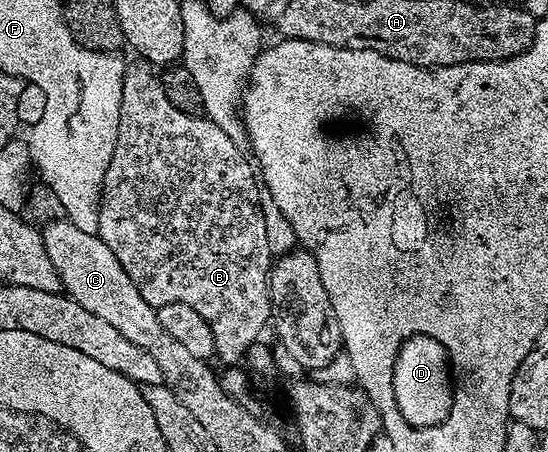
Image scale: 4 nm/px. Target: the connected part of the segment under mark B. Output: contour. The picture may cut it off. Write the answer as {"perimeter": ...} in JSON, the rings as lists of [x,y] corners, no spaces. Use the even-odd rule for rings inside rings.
{"perimeter":[[[137,61],[137,64],[126,66],[125,76],[123,77],[123,101],[121,102],[121,112],[119,113],[119,137],[115,145],[115,153],[111,157],[111,165],[105,174],[105,180],[101,186],[101,204],[99,205],[99,225],[97,226],[97,234],[101,236],[101,240],[107,245],[107,249],[111,249],[111,253],[115,253],[115,257],[119,257],[119,265],[123,265],[123,269],[127,273],[127,277],[131,277],[131,281],[135,281],[135,289],[139,289],[139,293],[143,293],[143,301],[147,301],[152,307],[158,308],[163,305],[171,305],[172,303],[182,303],[183,305],[191,305],[191,309],[195,309],[195,313],[199,313],[199,317],[203,317],[203,321],[207,321],[207,325],[211,325],[211,337],[215,337],[215,345],[213,346],[216,358],[222,359],[222,364],[237,365],[248,356],[249,348],[262,338],[261,330],[270,322],[270,300],[269,300],[269,274],[271,268],[271,256],[267,247],[267,225],[263,225],[263,213],[261,212],[261,196],[262,188],[259,186],[258,176],[255,174],[255,167],[252,162],[240,151],[238,140],[233,139],[227,133],[223,133],[223,129],[219,125],[215,125],[207,117],[201,115],[188,115],[179,109],[175,109],[175,105],[171,105],[171,101],[167,101],[167,93],[163,86],[159,75],[156,75],[154,68],[144,61]]]}

